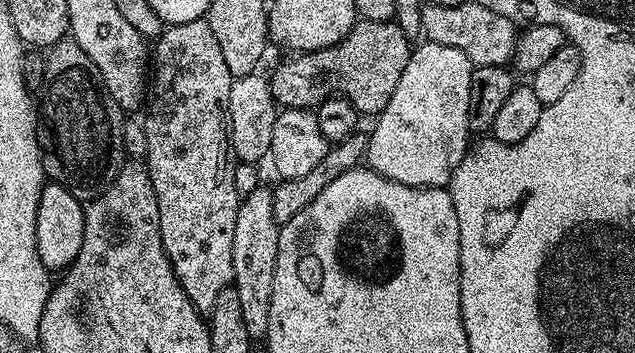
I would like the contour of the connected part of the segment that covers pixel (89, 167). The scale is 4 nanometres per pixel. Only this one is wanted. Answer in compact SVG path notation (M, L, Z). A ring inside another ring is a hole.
M70 38L58 40L45 56L45 78L41 95L43 101L37 104L39 126L39 153L43 155L43 170L48 181L65 186L80 202L90 202L98 198L117 178L125 163L122 128L125 113L119 103L111 97L97 66Z

